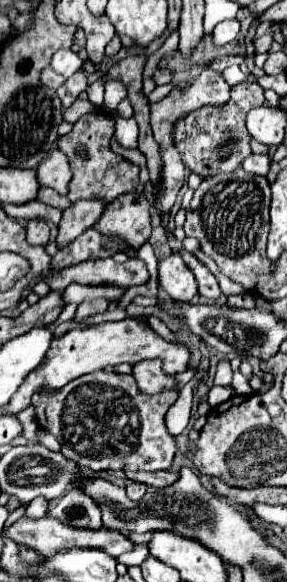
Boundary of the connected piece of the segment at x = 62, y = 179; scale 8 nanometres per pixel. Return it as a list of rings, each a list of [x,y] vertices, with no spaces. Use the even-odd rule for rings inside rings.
[[[60,149],[50,151],[48,157],[36,167],[36,177],[38,177],[40,185],[52,187],[60,195],[66,195],[68,193],[68,179],[70,179],[68,157]]]

